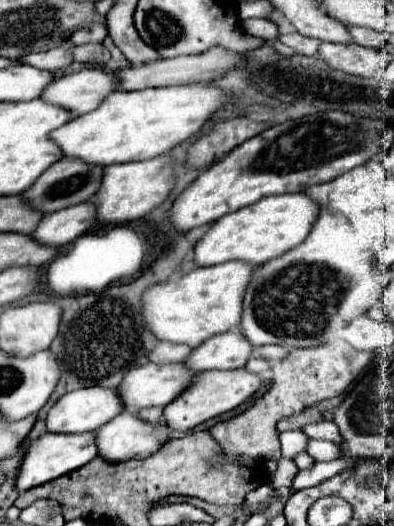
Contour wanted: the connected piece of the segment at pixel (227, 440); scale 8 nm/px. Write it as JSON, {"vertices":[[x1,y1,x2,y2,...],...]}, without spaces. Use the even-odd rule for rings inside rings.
{"vertices":[[328,343,310,349,298,349,288,355,280,365,274,365,274,383,266,395,262,395,250,409,232,417,230,421,222,421,210,429,214,439,222,445,226,457,250,455,250,457,266,457,276,459,278,469,271,474,268,484,274,489,292,487,292,480,298,468,293,460,280,455,280,441,276,433,276,423,280,419,292,417,306,407,322,401,338,397,348,385,356,379,356,375,364,369,364,365,372,359,368,351,356,351,348,343]]}

